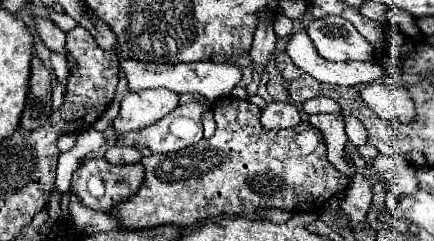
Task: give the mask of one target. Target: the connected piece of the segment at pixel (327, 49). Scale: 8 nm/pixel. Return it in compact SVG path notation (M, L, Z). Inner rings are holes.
M323 16L311 20L307 26L307 34L325 60L373 60L373 46L365 38L361 38L351 22L339 16Z

